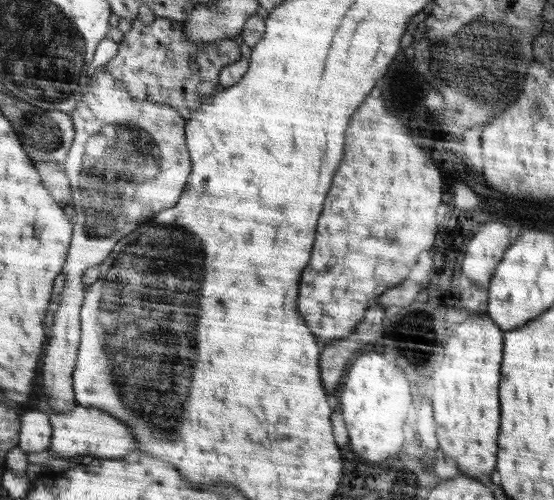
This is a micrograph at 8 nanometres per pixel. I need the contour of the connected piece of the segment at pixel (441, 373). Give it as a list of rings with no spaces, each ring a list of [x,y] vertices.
[[[468,313],[466,320],[455,325],[452,341],[446,343],[444,361],[432,377],[434,395],[434,421],[436,437],[442,445],[444,457],[452,457],[460,473],[488,479],[496,469],[496,437],[500,423],[500,405],[498,405],[498,385],[503,357],[504,333],[485,313]]]

